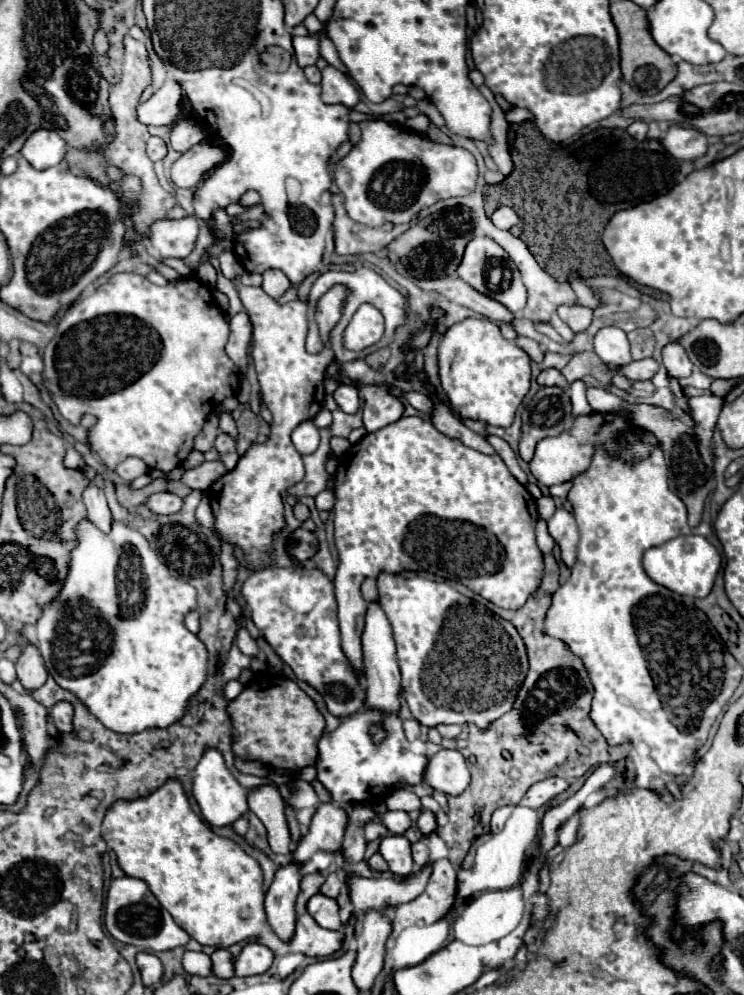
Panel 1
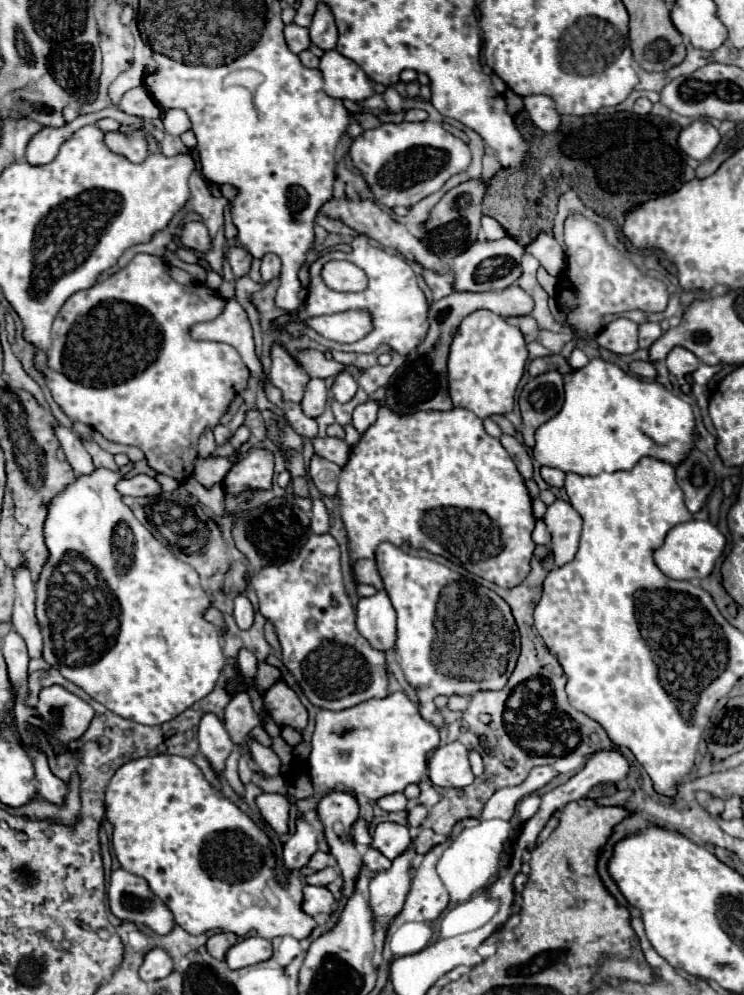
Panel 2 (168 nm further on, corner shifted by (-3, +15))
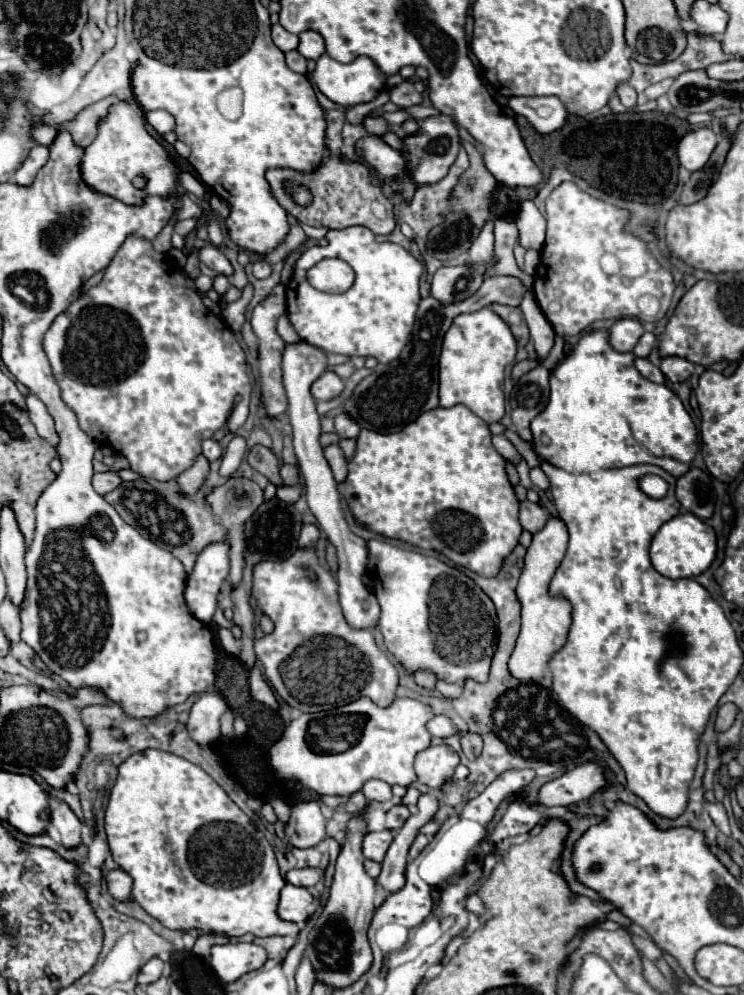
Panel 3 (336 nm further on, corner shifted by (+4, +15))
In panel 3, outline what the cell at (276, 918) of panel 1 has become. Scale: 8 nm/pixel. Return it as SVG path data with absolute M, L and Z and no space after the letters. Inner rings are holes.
M300 800L292 806L290 820L286 822L286 842L290 848L316 846L326 836L326 822L318 802Z

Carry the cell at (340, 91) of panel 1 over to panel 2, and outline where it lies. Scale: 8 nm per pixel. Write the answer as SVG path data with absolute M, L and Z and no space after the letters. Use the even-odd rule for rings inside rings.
M327 50L323 54L319 70L325 80L325 92L331 98L363 102L375 94L375 82L337 50Z

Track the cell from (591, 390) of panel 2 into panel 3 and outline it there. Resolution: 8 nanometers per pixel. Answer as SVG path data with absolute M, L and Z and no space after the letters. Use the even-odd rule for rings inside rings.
M588 332L580 338L576 348L560 362L560 366L550 374L550 402L544 412L540 412L532 424L532 444L534 452L540 456L540 460L550 462L552 466L560 466L562 470L570 474L584 474L584 472L598 472L608 468L624 468L632 464L656 464L670 472L672 476L682 476L690 464L670 458L670 456L654 456L650 454L630 432L626 410L628 410L628 394L624 388L628 388L628 372L638 372L634 368L634 354L620 354L610 348L608 344L608 332Z

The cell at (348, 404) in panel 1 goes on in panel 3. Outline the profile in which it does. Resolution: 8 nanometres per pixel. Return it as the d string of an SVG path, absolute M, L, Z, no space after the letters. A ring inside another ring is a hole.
M324 372L314 384L312 384L312 396L316 400L332 400L336 396L340 396L340 392L344 390L344 382L340 380L338 374L334 372Z

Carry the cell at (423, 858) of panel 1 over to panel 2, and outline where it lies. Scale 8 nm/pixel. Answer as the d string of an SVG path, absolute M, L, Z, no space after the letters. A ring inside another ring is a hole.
M423 830L413 838L413 846L417 854L427 854L433 848L433 834L435 834L433 830Z

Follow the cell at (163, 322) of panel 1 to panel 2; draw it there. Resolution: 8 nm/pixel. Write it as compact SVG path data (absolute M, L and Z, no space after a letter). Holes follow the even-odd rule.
M135 254L135 258L123 268L119 270L117 274L109 276L107 280L83 290L83 292L77 292L75 296L71 296L63 308L59 310L59 316L55 318L53 322L53 344L51 344L51 350L49 350L49 360L47 360L47 388L51 390L51 396L53 400L61 406L61 410L71 418L71 420L79 420L79 422L85 422L89 424L91 428L95 428L97 432L101 432L107 440L111 442L117 442L117 444L127 444L127 446L137 446L143 454L145 454L145 460L147 464L157 472L157 474L165 474L165 476L171 476L175 478L177 482L185 482L191 472L193 472L193 466L195 466L195 460L197 460L197 442L199 442L199 436L207 430L207 428L215 428L221 420L223 414L227 414L229 410L229 404L235 396L239 396L241 392L247 390L247 384L249 384L249 368L243 364L239 352L229 346L229 344L217 344L217 342L207 342L207 340L195 340L191 334L189 334L189 328L193 324L199 324L199 322L207 322L207 320L213 320L221 314L225 306L225 300L219 298L217 292L211 292L211 288L207 288L205 284L201 282L195 282L195 284L179 284L175 282L169 274L167 274L167 264L161 256L153 256L153 254Z

